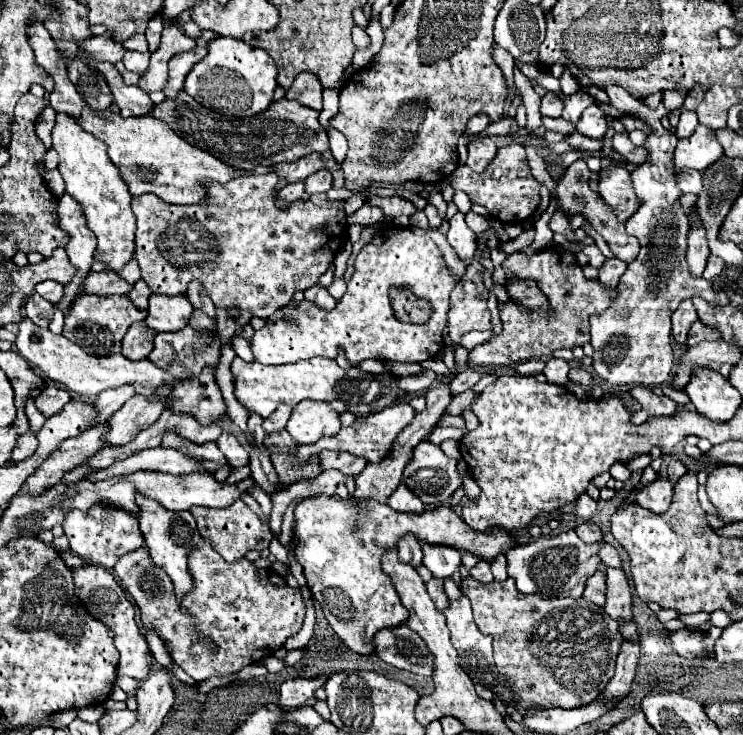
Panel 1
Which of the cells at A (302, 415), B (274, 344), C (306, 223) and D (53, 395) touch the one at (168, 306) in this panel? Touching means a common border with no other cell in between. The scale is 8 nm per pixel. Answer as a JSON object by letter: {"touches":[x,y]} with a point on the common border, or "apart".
{"A":"apart","B":"apart","C":{"touches":[168,295]},"D":"apart"}

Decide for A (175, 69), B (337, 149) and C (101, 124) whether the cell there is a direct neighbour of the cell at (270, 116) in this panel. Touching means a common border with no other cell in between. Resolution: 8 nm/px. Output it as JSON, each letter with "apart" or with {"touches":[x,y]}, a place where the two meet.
{"A":{"touches":[176,96]},"B":{"touches":[328,139]},"C":{"touches":[198,146]}}

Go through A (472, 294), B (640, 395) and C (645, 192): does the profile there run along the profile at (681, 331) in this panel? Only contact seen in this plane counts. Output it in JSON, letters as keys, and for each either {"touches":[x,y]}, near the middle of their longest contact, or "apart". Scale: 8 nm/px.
{"A":"apart","B":"apart","C":{"touches":[672,314]}}

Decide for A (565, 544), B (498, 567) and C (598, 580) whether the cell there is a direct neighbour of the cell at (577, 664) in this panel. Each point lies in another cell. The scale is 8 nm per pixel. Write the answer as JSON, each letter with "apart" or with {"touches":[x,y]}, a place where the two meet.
{"A":{"touches":[541,593]},"B":{"touches":[502,581]},"C":{"touches":[592,602]}}

